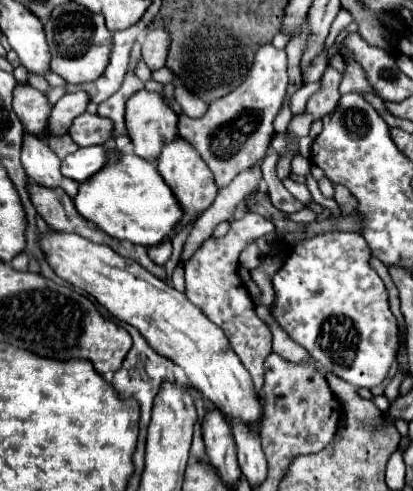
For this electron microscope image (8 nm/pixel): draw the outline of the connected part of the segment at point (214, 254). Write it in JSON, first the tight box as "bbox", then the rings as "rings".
{"bbox":[184,213,272,405],"rings":[[[248,213],[240,221],[234,221],[230,227],[230,233],[226,237],[210,237],[202,243],[202,247],[192,255],[192,259],[184,265],[186,271],[186,297],[202,309],[202,313],[216,323],[224,335],[228,337],[232,349],[240,357],[242,365],[252,377],[256,397],[264,405],[264,359],[268,353],[272,353],[272,333],[264,321],[258,319],[254,313],[254,303],[244,287],[240,275],[238,275],[238,255],[240,251],[256,237],[272,233],[272,221],[264,219],[262,215]]]}

